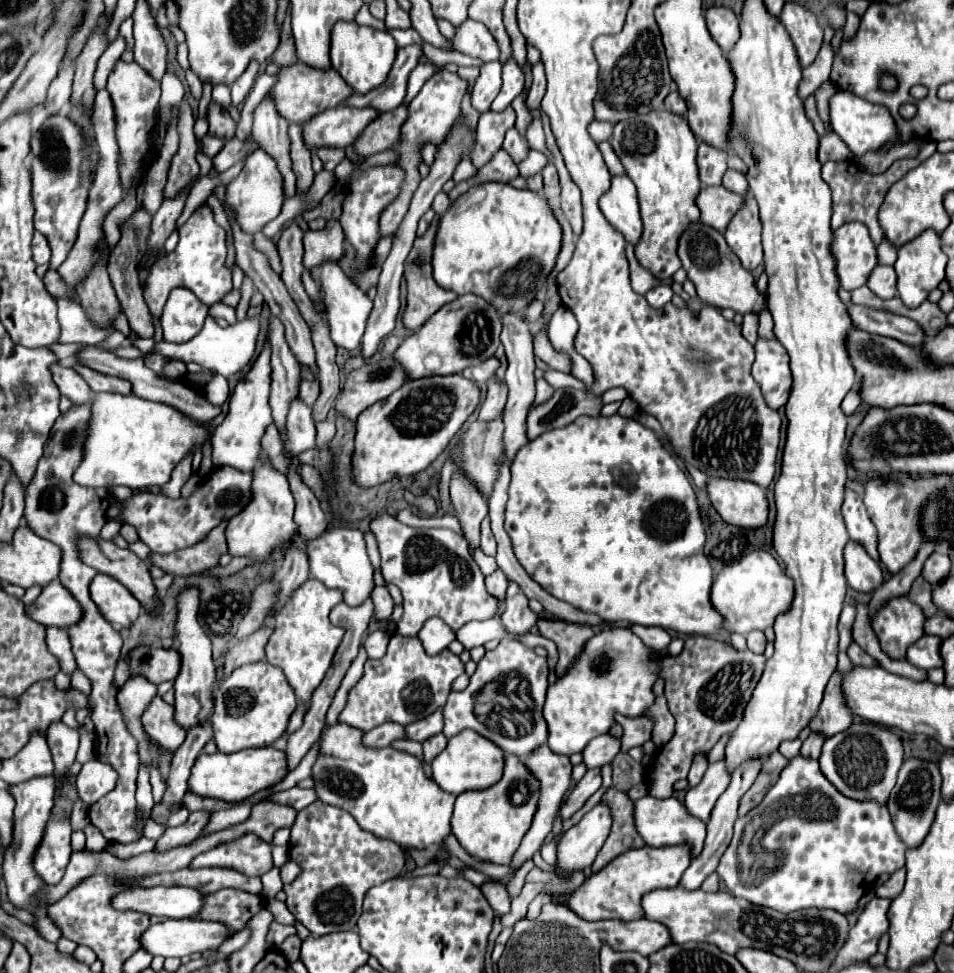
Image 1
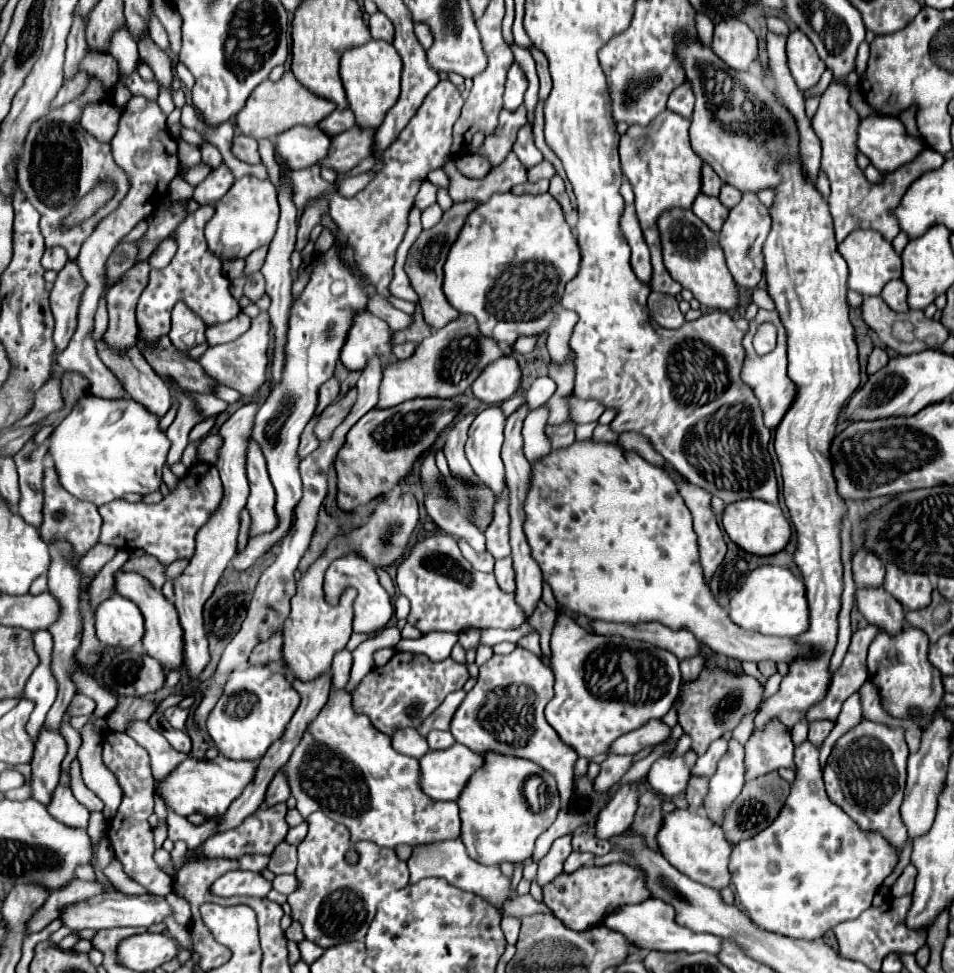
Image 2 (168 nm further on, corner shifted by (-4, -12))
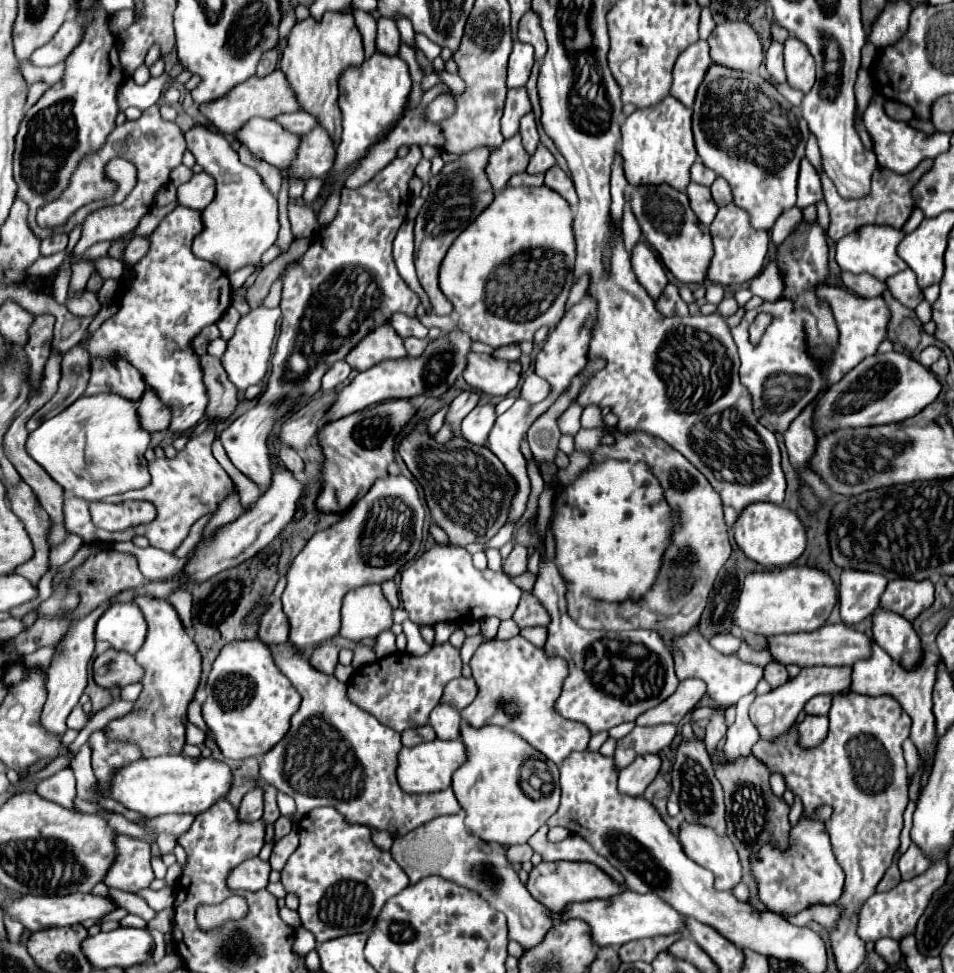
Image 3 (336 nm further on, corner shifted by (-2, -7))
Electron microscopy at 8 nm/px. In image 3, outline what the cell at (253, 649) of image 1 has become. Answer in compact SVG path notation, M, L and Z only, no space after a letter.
M275 599L267 607L267 611L259 623L259 639L263 639L267 645L271 645L271 643L285 643L287 637L289 637L289 621L281 609L281 601Z

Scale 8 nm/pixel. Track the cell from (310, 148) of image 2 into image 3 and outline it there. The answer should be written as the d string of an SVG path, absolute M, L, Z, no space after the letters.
M261 117L249 119L235 137L253 155L279 169L287 167L291 157L295 159L295 147L299 145L299 137L287 135L287 131L283 131L275 121Z

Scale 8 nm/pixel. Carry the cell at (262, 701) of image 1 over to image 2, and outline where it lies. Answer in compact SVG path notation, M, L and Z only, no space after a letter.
M249 666L235 670L225 684L223 696L215 704L207 732L215 740L219 754L229 760L261 760L269 746L285 732L287 722L299 706L299 696L285 674L271 672L269 666Z

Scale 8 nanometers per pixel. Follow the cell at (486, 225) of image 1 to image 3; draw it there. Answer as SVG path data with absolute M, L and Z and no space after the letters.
M505 187L447 251L439 287L453 303L457 327L491 347L531 341L539 327L555 327L573 285L575 241L569 203L553 189Z

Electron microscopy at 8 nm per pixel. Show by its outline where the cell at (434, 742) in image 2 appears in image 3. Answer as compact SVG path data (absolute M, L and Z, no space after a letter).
M437 703L431 711L429 725L435 729L439 739L457 739L461 727L461 713L449 703Z

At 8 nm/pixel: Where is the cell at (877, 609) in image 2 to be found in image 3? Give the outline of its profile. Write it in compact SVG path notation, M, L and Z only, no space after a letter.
M879 609L875 613L873 639L891 655L891 659L901 663L905 669L915 667L915 663L919 663L919 657L923 657L923 645L913 625L893 611Z

